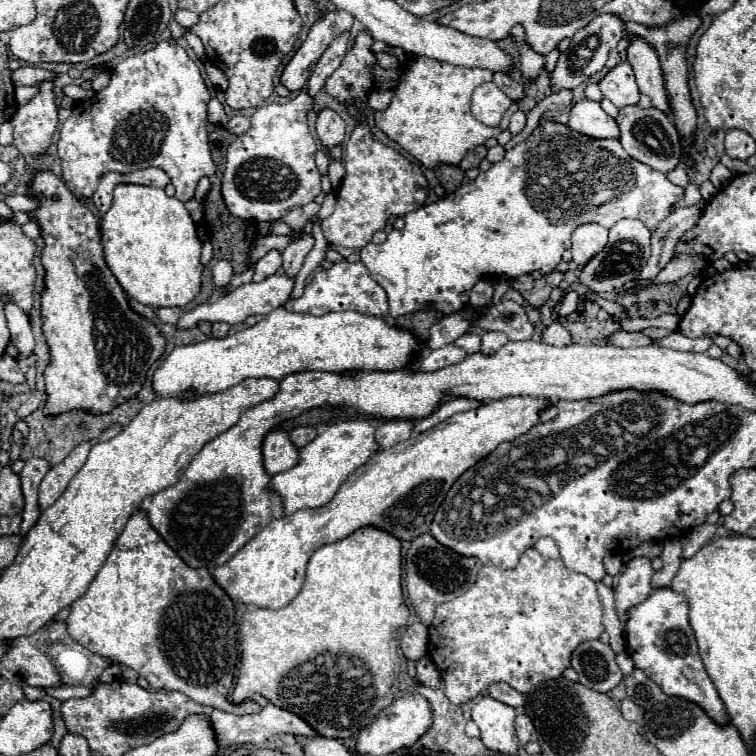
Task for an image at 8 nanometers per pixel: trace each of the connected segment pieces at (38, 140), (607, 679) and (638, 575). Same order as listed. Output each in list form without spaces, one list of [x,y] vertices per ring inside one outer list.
[[[41,81],[39,93],[11,117],[13,145],[23,155],[43,155],[53,141],[59,123],[53,89],[55,81]]]
[[[585,641],[571,655],[571,667],[579,675],[579,683],[607,693],[623,679],[621,669],[615,663],[615,653],[601,641]]]
[[[635,557],[625,565],[615,587],[615,607],[619,611],[621,621],[627,619],[627,611],[631,607],[639,605],[649,597],[649,593],[653,591],[651,587],[653,573],[655,571],[651,567],[651,559],[647,557]]]

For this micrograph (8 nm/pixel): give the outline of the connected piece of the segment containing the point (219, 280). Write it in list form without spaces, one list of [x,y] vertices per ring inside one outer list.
[[[217,261],[213,265],[213,281],[217,287],[227,287],[231,277],[233,277],[233,267],[229,261]]]

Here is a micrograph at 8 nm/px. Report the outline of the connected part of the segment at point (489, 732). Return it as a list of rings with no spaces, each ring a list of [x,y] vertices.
[[[485,695],[473,707],[473,721],[481,729],[481,741],[493,749],[507,755],[517,753],[517,735],[515,735],[515,709]]]

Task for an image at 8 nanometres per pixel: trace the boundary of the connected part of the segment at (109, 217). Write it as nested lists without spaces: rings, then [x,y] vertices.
[[[123,183],[115,187],[111,209],[103,215],[105,261],[123,291],[149,307],[183,307],[201,289],[201,241],[189,211],[159,187]]]

